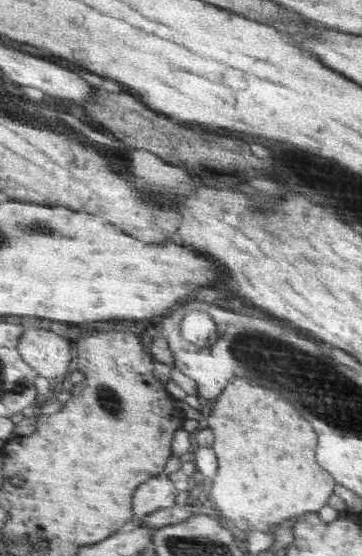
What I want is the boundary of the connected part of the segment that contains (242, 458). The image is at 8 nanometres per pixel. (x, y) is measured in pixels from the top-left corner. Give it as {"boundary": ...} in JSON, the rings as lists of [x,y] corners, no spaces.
{"boundary":[[[232,378],[224,392],[207,406],[205,418],[214,432],[212,449],[216,452],[218,470],[213,486],[209,488],[209,498],[203,499],[204,502],[215,503],[225,520],[233,522],[239,530],[249,533],[250,528],[254,528],[260,531],[260,536],[267,535],[274,540],[276,535],[272,526],[291,518],[298,519],[306,513],[318,513],[327,504],[329,496],[333,494],[335,480],[315,462],[318,436],[311,424],[303,420],[297,410],[279,394],[249,380]]]}

